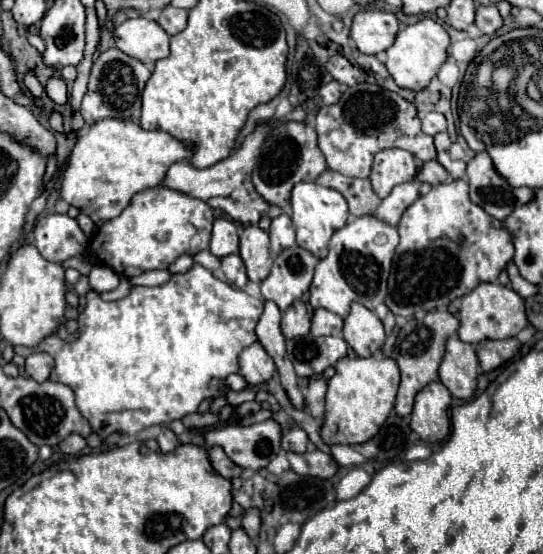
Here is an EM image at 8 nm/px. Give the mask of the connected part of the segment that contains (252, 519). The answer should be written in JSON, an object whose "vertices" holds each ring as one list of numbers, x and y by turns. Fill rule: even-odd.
{"vertices":[[248,508,244,512,242,528,246,530,246,534,250,538,258,538,258,532,260,532,260,510,258,508]]}

